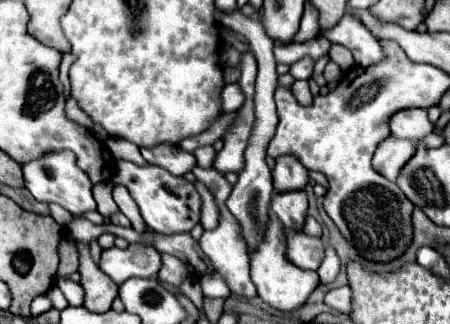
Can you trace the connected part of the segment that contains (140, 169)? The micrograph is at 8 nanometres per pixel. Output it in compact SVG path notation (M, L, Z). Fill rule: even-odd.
M127 160L117 162L117 174L115 180L117 184L125 184L133 196L133 200L139 204L141 216L151 226L149 230L157 234L181 234L181 232L191 232L191 228L199 222L201 214L201 198L191 182L187 182L181 176L173 176L165 168L159 166L137 166Z

